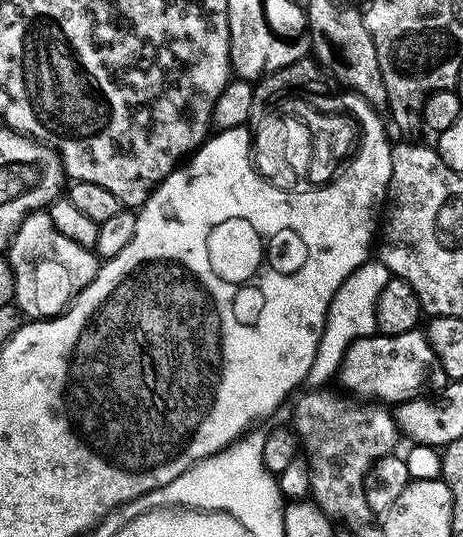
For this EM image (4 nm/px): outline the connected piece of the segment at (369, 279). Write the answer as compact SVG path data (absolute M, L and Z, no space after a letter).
M369 258L365 264L358 266L358 270L354 270L354 274L350 274L350 278L346 278L346 282L342 282L342 286L338 286L328 307L328 317L320 335L314 366L310 366L308 371L306 384L309 389L325 387L329 383L328 379L339 373L340 363L357 340L377 335L376 307L389 279L387 266L378 258Z

